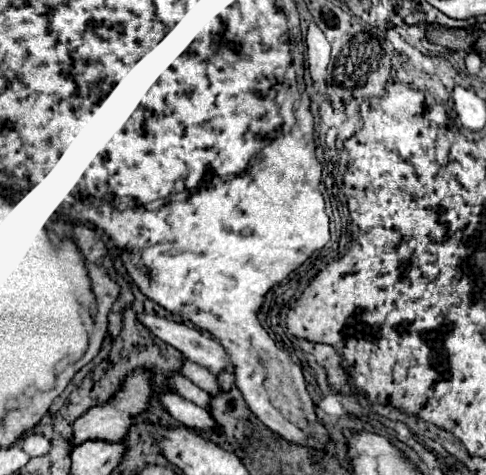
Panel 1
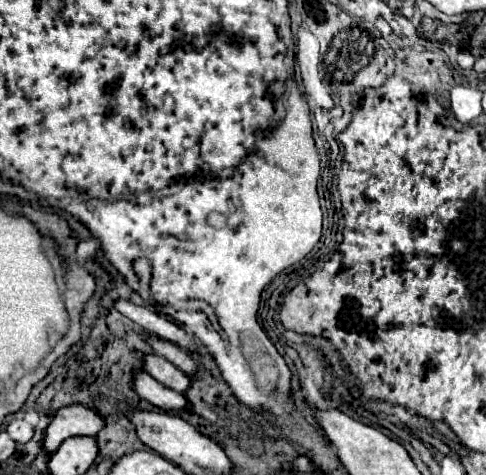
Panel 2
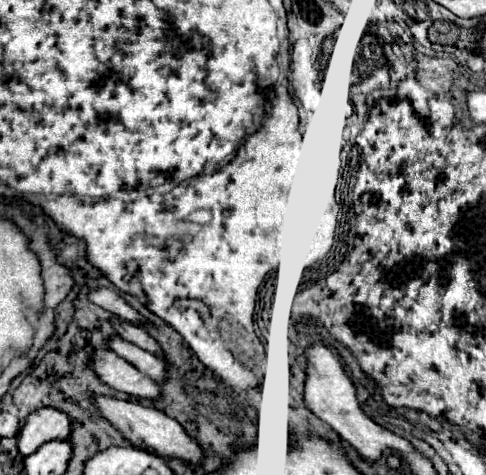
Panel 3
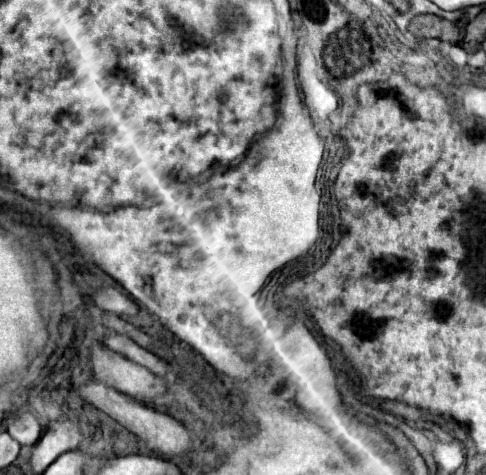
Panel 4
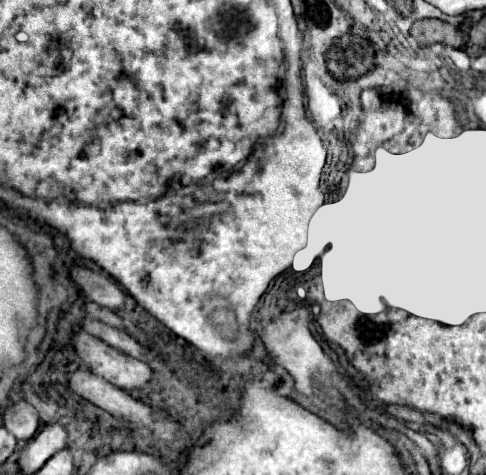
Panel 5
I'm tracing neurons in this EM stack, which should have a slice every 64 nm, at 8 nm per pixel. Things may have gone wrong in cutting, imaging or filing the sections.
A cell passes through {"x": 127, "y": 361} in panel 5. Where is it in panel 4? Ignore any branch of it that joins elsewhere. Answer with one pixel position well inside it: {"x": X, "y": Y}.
{"x": 122, "y": 375}

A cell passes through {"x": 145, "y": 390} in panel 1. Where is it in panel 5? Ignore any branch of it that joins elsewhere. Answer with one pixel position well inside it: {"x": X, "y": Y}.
{"x": 54, "y": 438}

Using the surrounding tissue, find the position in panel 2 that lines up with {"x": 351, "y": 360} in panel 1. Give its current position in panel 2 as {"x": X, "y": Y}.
{"x": 342, "y": 353}

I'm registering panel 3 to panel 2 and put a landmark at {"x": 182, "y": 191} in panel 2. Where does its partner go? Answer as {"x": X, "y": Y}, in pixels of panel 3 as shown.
{"x": 171, "y": 188}

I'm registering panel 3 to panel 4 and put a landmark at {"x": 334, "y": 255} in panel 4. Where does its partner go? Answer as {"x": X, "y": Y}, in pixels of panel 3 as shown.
{"x": 348, "y": 262}

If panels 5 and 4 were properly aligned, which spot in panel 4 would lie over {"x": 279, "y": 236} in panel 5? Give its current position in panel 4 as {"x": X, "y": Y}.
{"x": 276, "y": 232}

